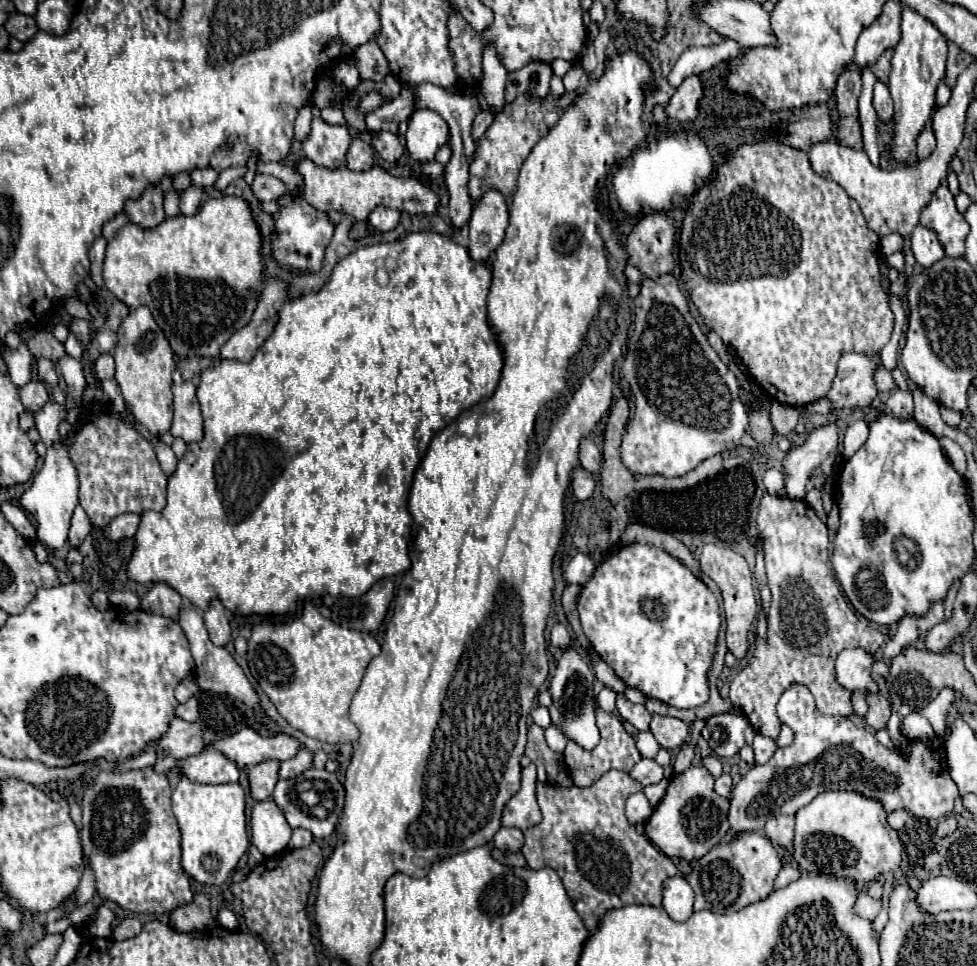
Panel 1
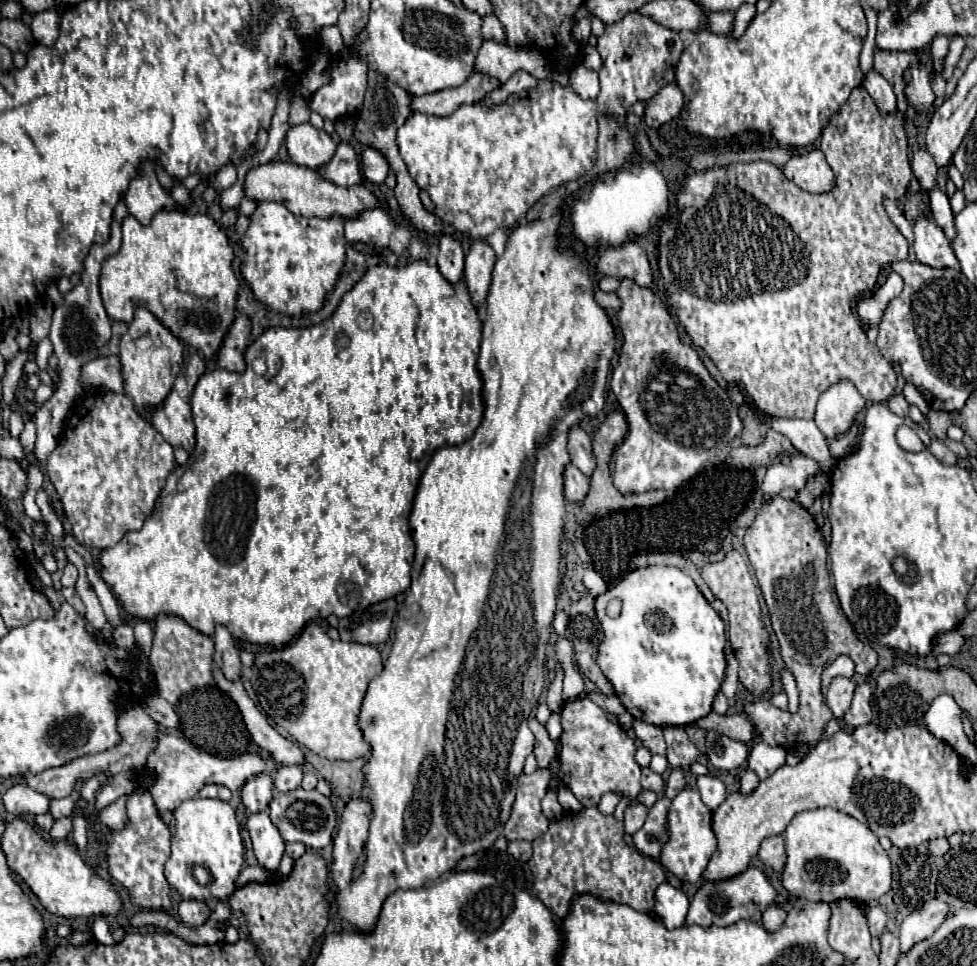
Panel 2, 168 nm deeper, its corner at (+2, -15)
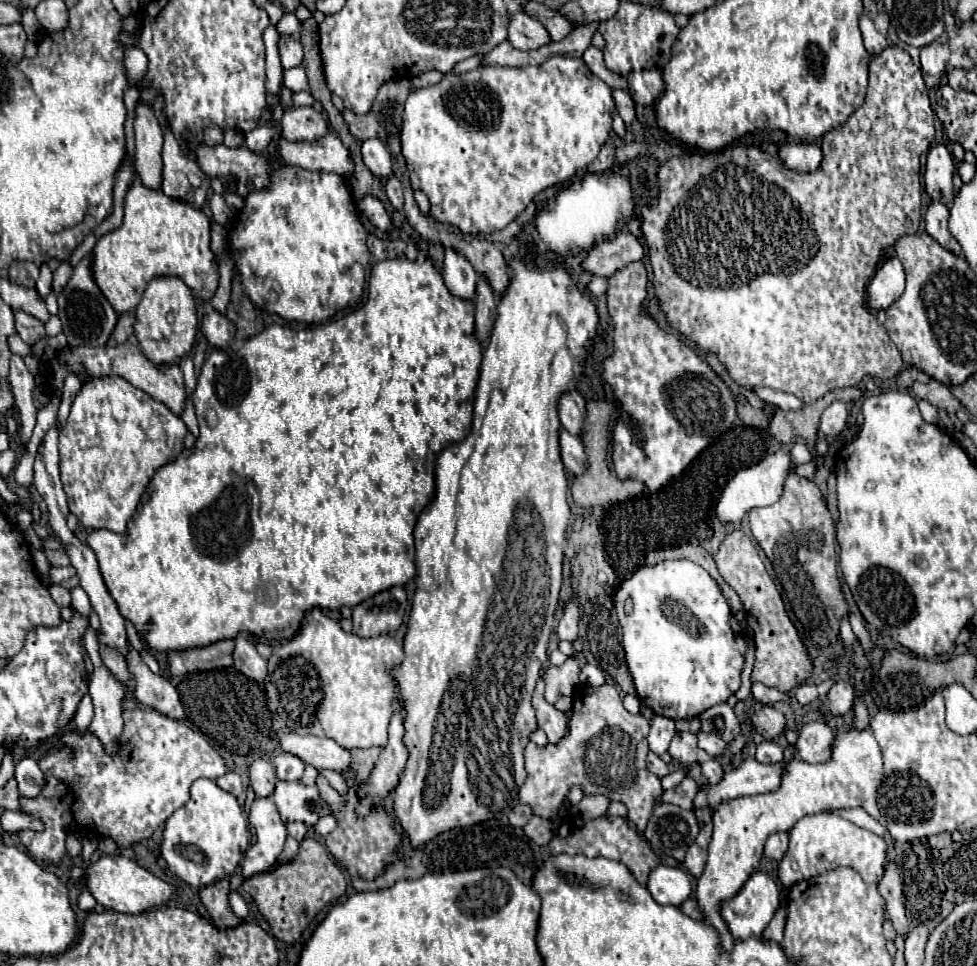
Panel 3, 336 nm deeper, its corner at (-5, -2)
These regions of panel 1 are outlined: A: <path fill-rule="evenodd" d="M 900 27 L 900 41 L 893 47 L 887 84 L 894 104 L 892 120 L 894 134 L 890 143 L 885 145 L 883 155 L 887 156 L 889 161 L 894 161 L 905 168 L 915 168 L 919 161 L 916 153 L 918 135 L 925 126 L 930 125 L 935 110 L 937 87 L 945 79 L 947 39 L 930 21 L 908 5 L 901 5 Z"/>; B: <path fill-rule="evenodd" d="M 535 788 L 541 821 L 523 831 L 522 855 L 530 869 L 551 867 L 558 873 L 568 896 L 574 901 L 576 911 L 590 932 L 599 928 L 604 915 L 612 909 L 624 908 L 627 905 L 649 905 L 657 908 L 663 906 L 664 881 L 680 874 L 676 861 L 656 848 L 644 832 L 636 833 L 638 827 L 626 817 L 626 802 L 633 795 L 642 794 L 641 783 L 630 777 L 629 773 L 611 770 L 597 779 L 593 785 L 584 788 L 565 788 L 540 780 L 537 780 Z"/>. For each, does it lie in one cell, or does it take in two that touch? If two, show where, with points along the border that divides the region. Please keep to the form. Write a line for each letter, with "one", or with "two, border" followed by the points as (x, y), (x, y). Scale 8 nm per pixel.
A: one
B: one

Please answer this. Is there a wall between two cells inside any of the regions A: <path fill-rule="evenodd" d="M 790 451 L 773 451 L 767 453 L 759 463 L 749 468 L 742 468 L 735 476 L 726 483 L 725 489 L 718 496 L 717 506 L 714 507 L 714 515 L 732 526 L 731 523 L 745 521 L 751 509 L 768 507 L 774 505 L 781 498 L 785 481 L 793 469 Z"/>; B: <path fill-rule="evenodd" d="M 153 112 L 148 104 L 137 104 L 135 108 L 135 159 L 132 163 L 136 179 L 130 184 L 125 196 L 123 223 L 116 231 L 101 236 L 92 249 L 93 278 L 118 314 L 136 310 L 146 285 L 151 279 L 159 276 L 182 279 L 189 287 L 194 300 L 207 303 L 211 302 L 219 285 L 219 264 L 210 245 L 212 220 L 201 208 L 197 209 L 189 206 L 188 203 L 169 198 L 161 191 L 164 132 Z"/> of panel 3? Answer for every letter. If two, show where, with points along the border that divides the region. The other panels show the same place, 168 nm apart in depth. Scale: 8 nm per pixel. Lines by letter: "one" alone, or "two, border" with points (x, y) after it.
A: one
B: two, border (136, 179), (145, 186), (160, 190)

